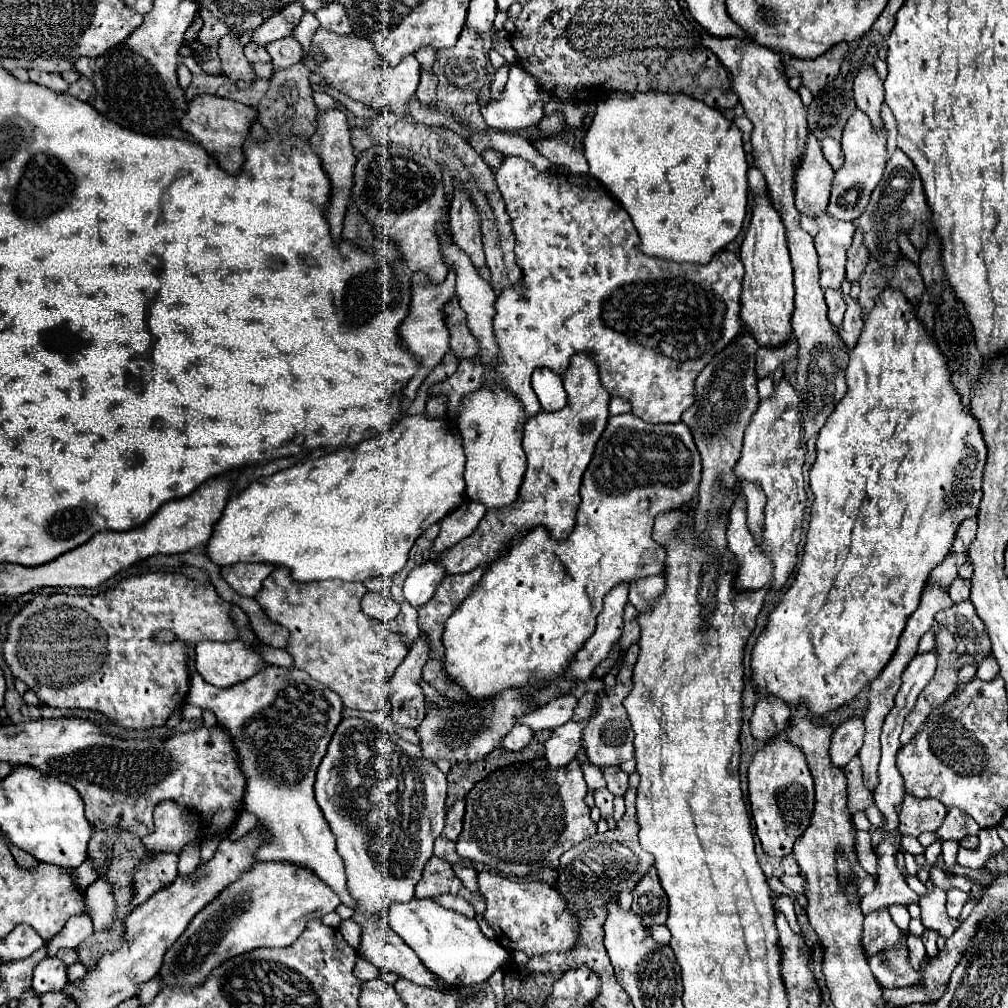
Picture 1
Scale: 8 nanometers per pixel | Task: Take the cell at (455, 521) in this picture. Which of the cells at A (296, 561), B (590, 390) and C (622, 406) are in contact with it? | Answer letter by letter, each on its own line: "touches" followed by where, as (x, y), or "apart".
A: touches (452, 510)
B: touches (466, 536)
C: apart

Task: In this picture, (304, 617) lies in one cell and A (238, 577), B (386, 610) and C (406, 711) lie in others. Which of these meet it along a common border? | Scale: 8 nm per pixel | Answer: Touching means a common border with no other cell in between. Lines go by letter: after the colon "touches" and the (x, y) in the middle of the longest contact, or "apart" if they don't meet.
A: touches (263, 581)
B: touches (367, 614)
C: touches (399, 664)

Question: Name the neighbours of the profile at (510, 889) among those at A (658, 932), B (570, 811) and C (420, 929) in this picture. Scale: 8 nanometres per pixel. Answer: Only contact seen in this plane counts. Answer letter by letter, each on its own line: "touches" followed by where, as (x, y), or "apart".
A: apart
B: touches (504, 874)
C: touches (502, 946)

